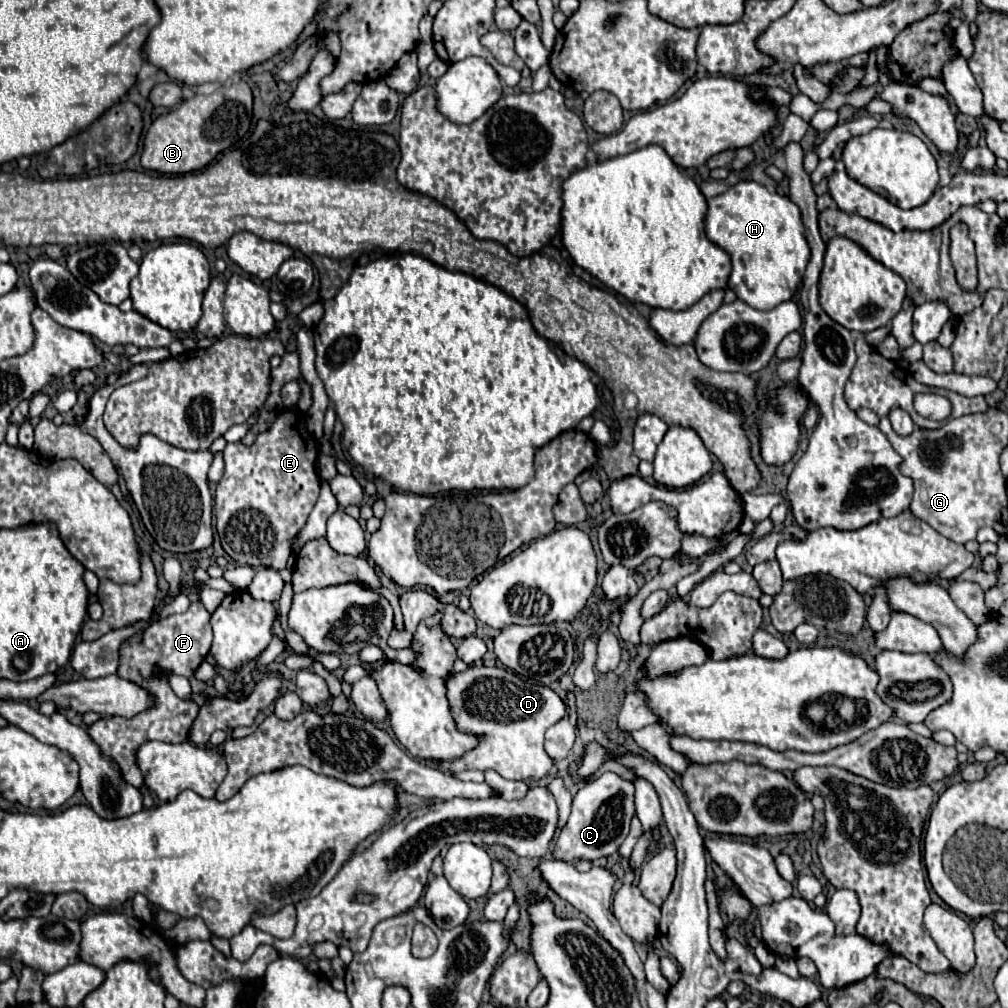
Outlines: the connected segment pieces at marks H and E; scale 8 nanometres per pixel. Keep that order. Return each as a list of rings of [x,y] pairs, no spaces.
[[[753,180],[739,182],[731,186],[727,192],[709,198],[709,210],[705,216],[705,232],[711,242],[721,246],[729,256],[731,256],[731,278],[729,278],[729,288],[737,294],[739,300],[747,302],[749,306],[757,310],[769,310],[781,304],[783,300],[789,300],[803,278],[803,272],[809,262],[809,244],[803,234],[803,222],[801,222],[801,210],[797,204],[781,196],[777,192],[769,192],[763,184],[757,184]]]
[[[287,408],[277,414],[275,422],[261,434],[257,434],[251,446],[243,442],[227,444],[223,450],[225,474],[215,490],[215,528],[221,538],[225,552],[239,564],[249,564],[253,568],[267,566],[281,570],[285,568],[291,546],[289,538],[295,536],[307,522],[313,506],[319,498],[319,476],[315,472],[315,462],[319,456],[319,446],[307,430],[307,418],[303,412]]]

